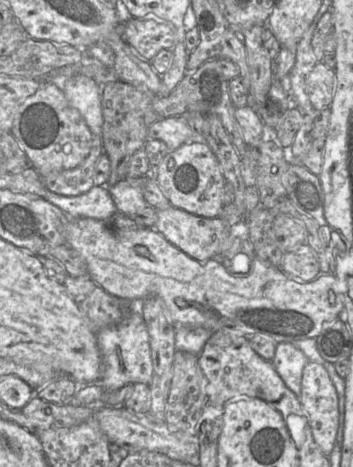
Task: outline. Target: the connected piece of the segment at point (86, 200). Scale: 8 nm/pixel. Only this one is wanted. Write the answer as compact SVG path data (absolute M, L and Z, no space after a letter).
M94 185L89 191L78 196L63 196L46 188L43 198L70 218L93 218L111 223L117 213L115 203L105 185Z

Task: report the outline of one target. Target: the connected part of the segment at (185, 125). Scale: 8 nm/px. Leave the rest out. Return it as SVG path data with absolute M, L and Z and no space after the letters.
M173 116L154 122L147 129L148 139L163 141L169 151L174 151L190 142L194 131L185 116Z

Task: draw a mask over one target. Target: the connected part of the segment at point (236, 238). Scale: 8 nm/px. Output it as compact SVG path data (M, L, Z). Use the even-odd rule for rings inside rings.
M245 219L230 228L229 237L222 243L222 252L218 257L226 270L235 277L244 277L247 273L236 273L233 270L232 260L239 254L246 254L250 259L250 269L255 258L255 251L247 236ZM244 233L246 234L244 236Z

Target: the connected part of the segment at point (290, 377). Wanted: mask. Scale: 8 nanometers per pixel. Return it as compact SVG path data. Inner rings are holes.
M292 342L276 344L275 355L271 362L285 385L298 398L301 394L303 369L308 361L306 355L296 348Z

